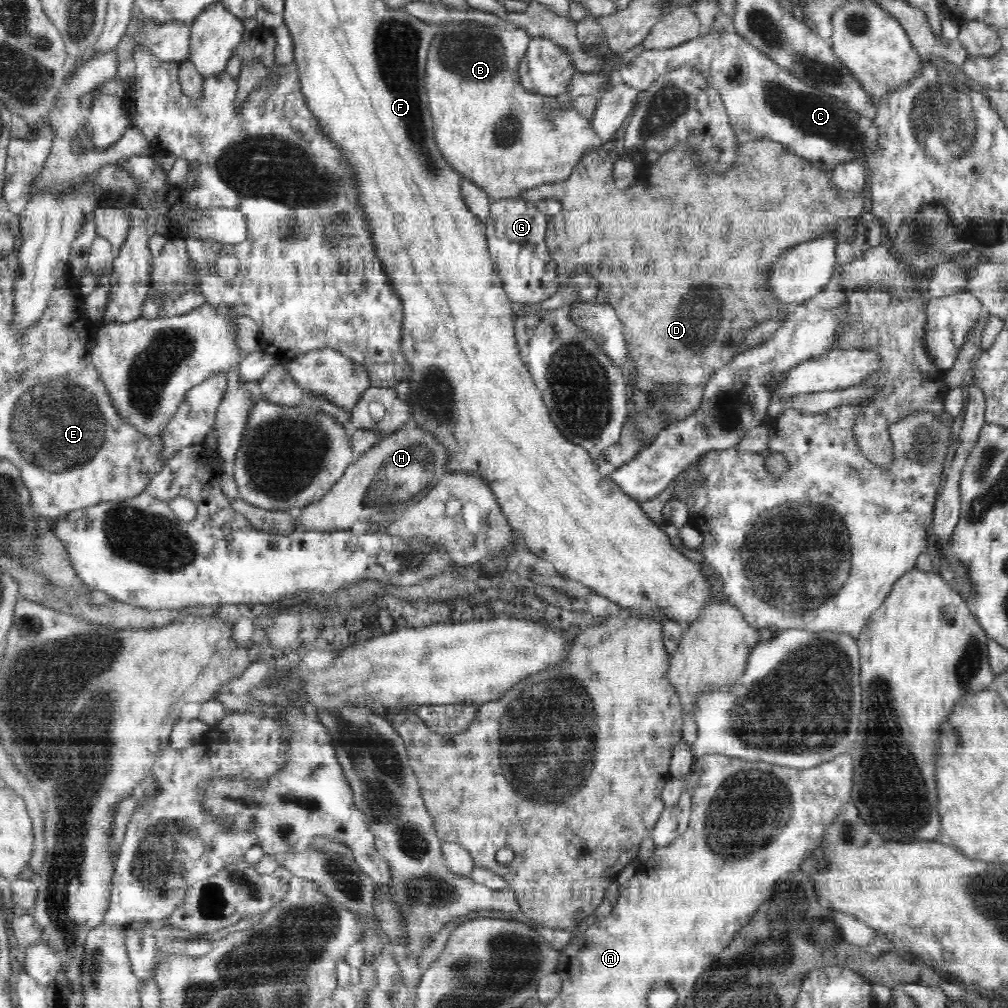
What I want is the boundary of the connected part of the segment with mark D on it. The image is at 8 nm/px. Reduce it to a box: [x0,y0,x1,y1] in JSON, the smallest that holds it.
[519,139,865,448]

